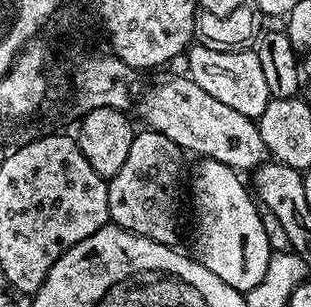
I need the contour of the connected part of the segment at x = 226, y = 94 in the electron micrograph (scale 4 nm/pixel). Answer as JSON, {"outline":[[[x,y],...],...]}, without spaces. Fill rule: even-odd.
{"outline":[[[197,43],[188,50],[188,57],[187,75],[195,83],[199,83],[199,87],[203,87],[207,95],[220,99],[226,107],[232,107],[243,115],[254,119],[261,118],[271,98],[263,76],[263,66],[259,63],[256,52],[219,49],[212,45]]]}

